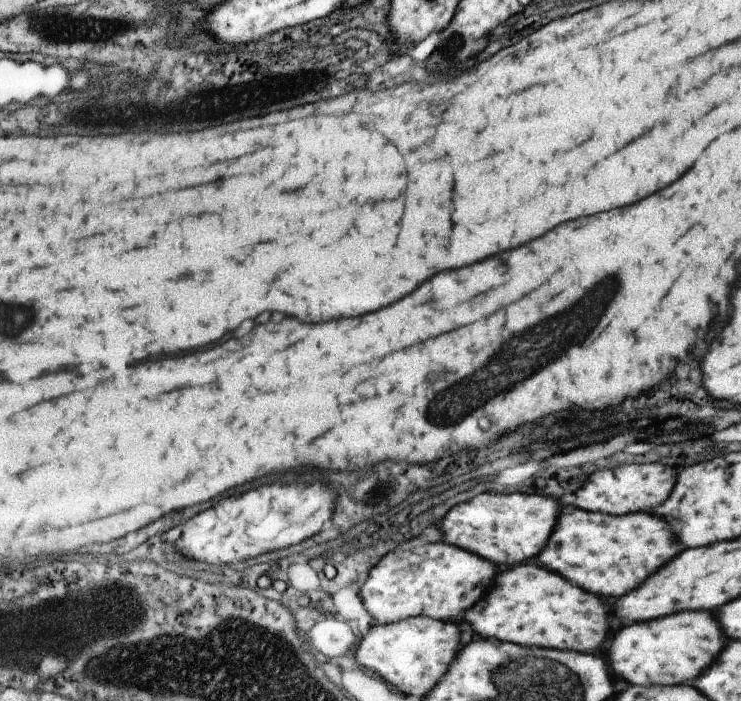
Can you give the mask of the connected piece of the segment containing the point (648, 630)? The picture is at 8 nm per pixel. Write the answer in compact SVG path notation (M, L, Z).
M680 612L662 620L630 624L610 644L608 658L616 676L632 684L684 684L696 680L724 650L724 632L710 612Z

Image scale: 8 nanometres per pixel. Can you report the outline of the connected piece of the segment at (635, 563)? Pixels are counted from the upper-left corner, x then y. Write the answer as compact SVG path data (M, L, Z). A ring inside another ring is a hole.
M566 506L538 560L586 592L620 598L640 586L678 552L672 528L650 511L618 516Z

